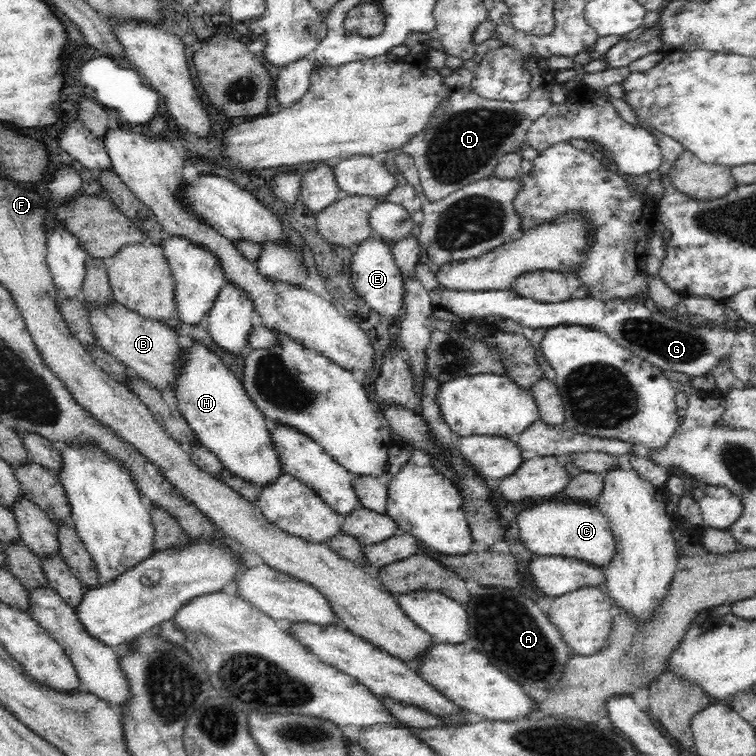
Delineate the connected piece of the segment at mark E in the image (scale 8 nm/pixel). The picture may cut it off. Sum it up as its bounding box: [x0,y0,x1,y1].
[351,234,406,318]

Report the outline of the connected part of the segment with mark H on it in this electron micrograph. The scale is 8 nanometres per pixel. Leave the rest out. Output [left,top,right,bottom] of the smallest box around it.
[171,342,283,490]

